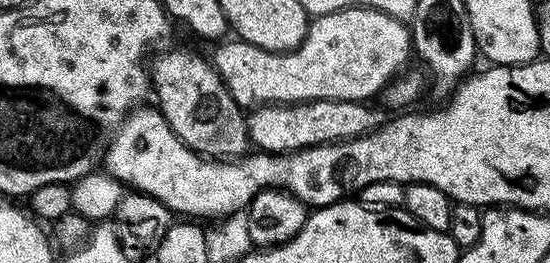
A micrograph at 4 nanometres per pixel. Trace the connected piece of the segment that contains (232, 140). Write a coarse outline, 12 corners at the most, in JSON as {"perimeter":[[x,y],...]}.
{"perimeter":[[162,48],[156,108],[203,157],[251,149],[249,122],[212,60]]}

